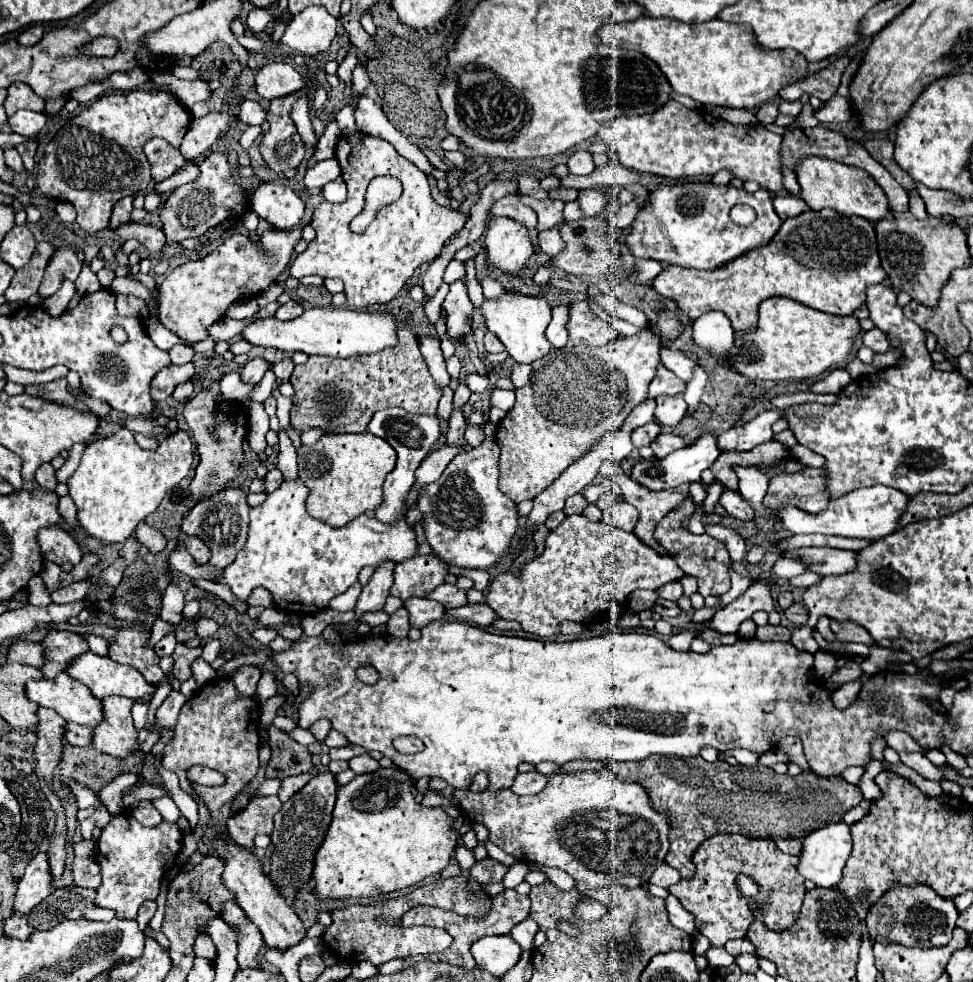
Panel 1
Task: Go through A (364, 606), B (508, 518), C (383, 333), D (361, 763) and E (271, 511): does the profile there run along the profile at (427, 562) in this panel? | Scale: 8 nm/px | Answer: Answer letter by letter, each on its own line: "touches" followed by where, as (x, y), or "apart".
A: touches (393, 578)
B: touches (439, 558)
C: apart
D: apart
E: touches (405, 559)

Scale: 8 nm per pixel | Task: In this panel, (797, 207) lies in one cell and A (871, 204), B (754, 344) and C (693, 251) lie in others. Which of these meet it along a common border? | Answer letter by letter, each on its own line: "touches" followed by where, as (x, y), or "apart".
A: touches (804, 201)
B: apart
C: touches (774, 209)

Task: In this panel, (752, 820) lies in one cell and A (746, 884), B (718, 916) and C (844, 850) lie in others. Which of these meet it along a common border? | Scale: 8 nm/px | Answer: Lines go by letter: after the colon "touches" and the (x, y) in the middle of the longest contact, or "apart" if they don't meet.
A: apart
B: touches (714, 835)
C: touches (821, 827)

